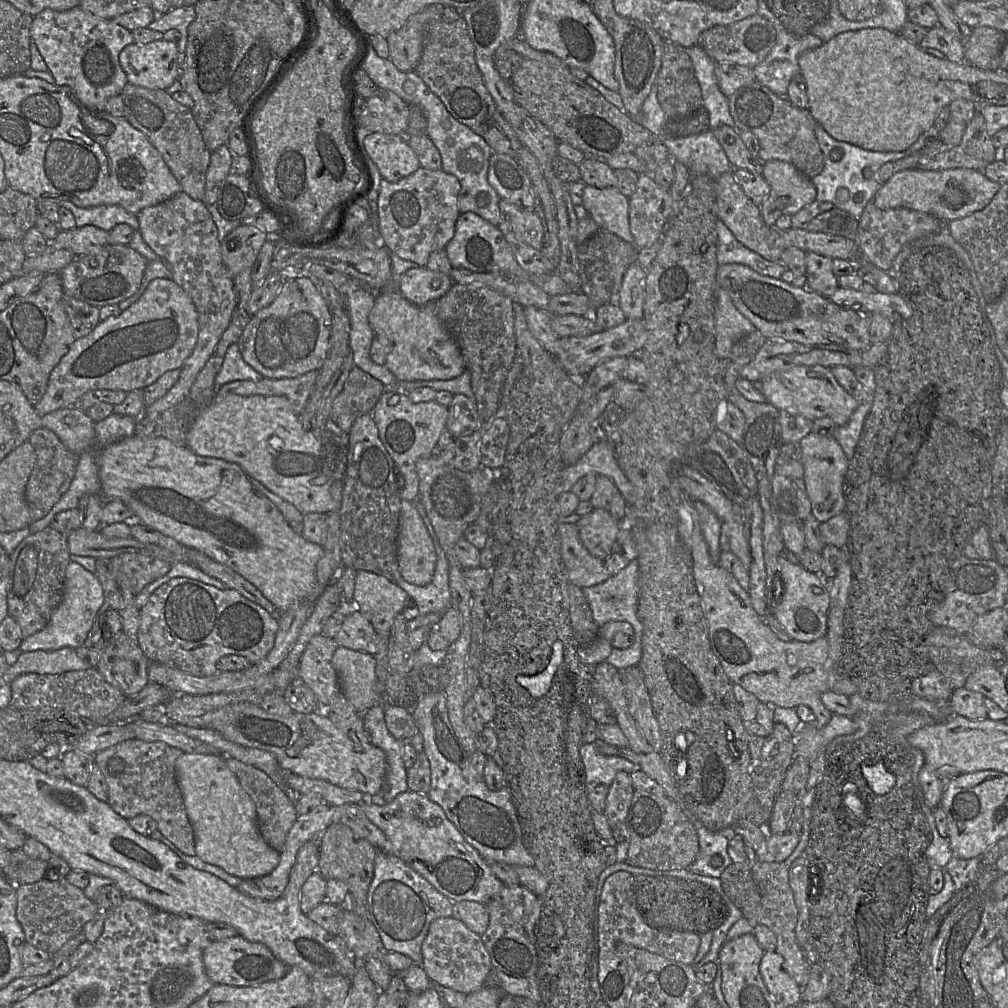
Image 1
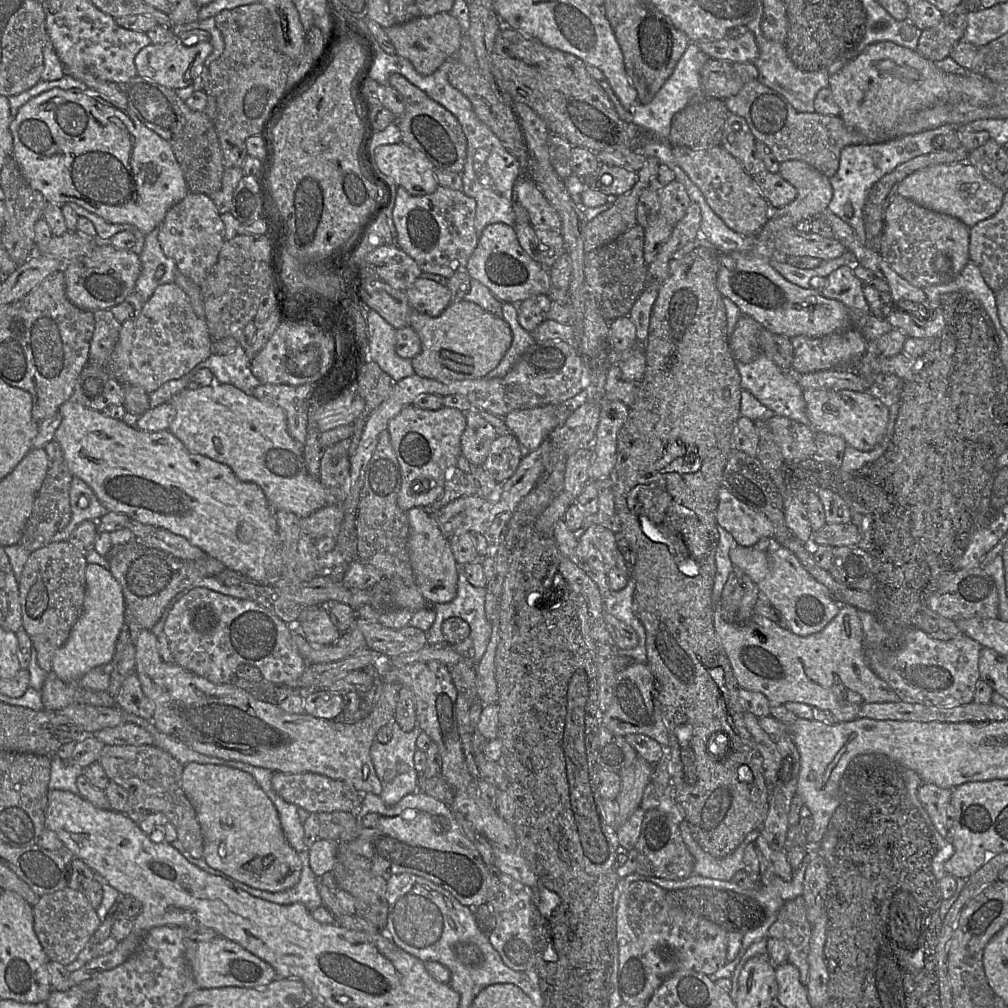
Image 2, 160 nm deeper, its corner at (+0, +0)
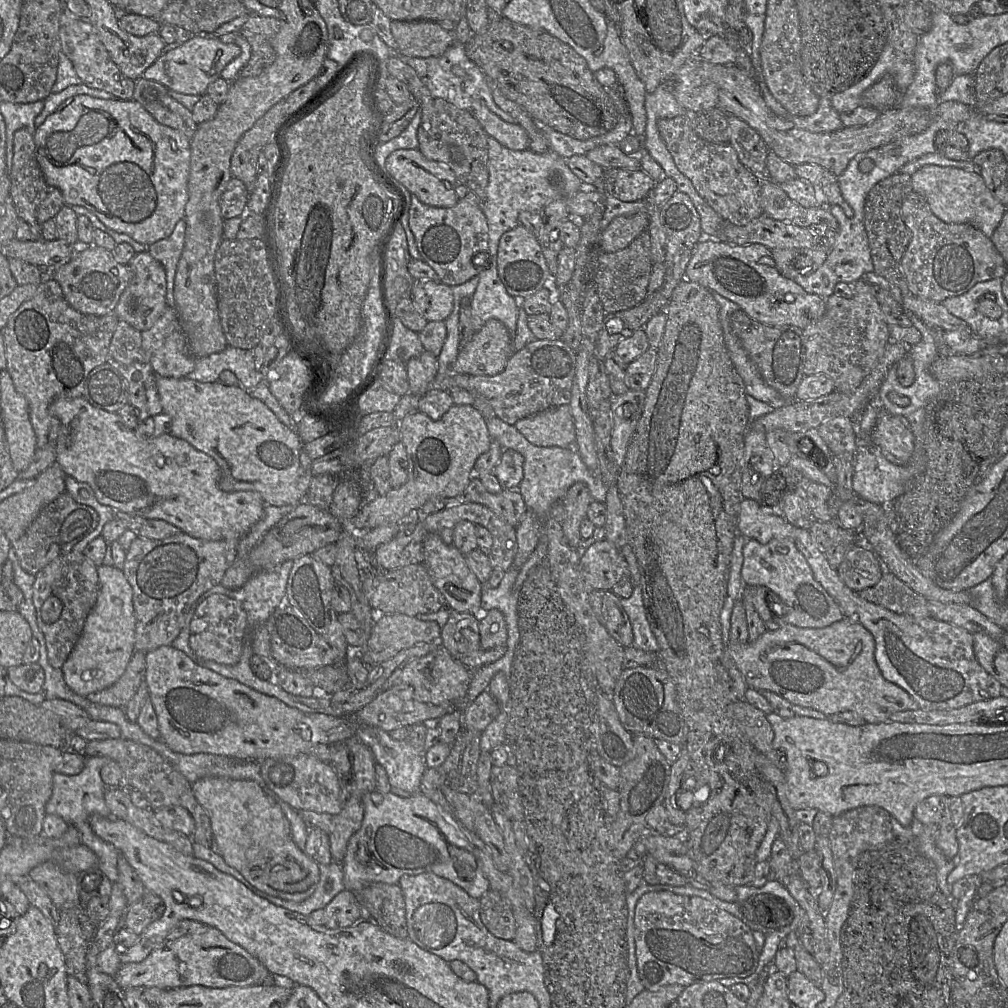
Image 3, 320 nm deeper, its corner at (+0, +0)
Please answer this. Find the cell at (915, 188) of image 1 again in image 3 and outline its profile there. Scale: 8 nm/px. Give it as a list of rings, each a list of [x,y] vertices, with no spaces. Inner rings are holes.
[[[927,165],[911,175],[912,191],[922,195],[933,214],[948,224],[970,224],[986,236],[991,237],[1007,211],[1002,203],[987,188],[981,175],[975,171],[964,171],[954,167]]]

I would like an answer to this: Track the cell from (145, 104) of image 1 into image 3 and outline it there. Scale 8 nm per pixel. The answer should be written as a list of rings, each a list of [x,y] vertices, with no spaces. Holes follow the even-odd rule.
[[[141,77],[135,82],[132,99],[161,125],[182,132],[189,139],[194,137],[198,124],[192,112],[172,98],[168,93],[168,88],[162,84]]]

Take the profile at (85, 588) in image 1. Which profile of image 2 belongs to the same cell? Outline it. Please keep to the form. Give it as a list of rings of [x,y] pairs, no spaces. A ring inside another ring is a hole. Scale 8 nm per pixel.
[[[88,563],[83,610],[65,644],[52,659],[52,672],[64,682],[78,682],[91,669],[112,661],[124,623],[125,599],[120,584],[109,569]]]

